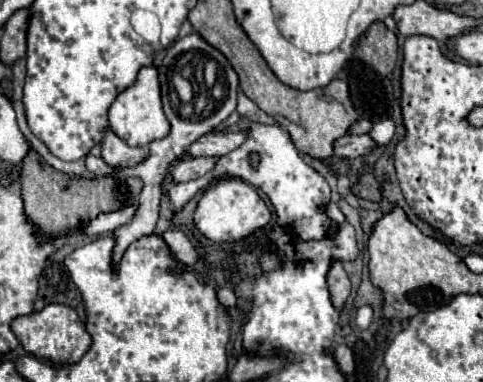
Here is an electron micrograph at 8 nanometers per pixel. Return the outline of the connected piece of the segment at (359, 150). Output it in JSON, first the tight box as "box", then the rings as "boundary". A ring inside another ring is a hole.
{"box":[333,134,373,158],"boundary":[[[345,134],[333,142],[333,156],[337,158],[359,158],[367,156],[373,150],[373,140],[363,134],[363,136],[353,136]]]}

